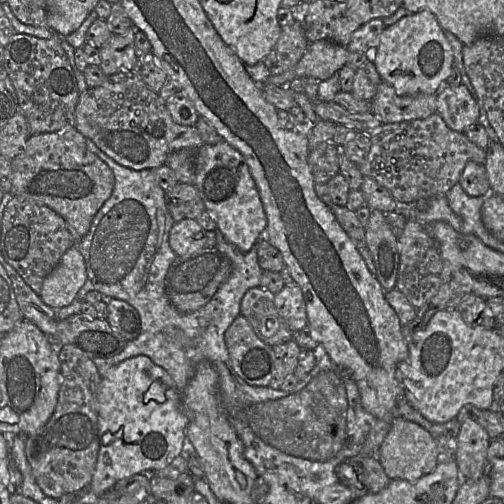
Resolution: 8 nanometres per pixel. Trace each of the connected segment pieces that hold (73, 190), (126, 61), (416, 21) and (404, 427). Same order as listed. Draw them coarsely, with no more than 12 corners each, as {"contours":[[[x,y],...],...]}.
{"contours":[[[75,127],[30,136],[5,191],[54,210],[76,243],[112,170]],[[136,29],[99,48],[105,76],[133,71]],[[429,10],[387,26],[374,52],[398,95],[438,95],[452,47]],[[403,417],[378,458],[388,477],[415,481],[439,463],[435,438]]]}

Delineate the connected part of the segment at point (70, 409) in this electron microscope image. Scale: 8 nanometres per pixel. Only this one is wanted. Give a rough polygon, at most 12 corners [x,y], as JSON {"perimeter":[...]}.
{"perimeter":[[58,347],[55,410],[25,437],[43,493],[86,489],[100,442],[93,360]]}

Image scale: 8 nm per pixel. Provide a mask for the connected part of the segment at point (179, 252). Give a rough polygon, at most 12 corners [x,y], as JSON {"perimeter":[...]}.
{"perimeter":[[196,219],[173,225],[169,244],[177,256],[205,247],[207,231]]}

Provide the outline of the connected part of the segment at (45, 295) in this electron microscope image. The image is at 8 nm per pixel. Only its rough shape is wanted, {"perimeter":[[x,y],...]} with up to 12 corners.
{"perimeter":[[68,249],[45,278],[41,300],[70,305],[87,279],[84,258]]}

